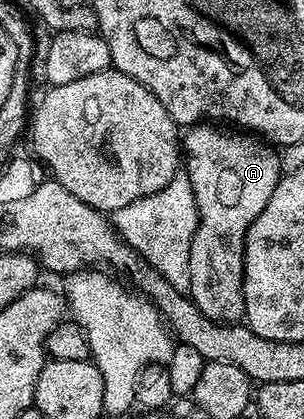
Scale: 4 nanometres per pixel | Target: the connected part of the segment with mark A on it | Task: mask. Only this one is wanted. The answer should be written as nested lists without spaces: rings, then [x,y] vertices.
[[[204,121],[198,125],[192,125],[186,128],[185,134],[181,139],[181,147],[185,152],[185,174],[188,181],[191,182],[191,188],[193,189],[193,197],[197,201],[197,213],[199,214],[199,224],[197,225],[197,229],[195,230],[195,236],[193,237],[193,241],[191,242],[191,252],[189,253],[189,261],[187,264],[189,265],[189,277],[191,278],[191,293],[190,299],[195,302],[197,305],[197,309],[201,309],[201,313],[205,313],[205,317],[209,317],[209,321],[213,321],[214,323],[221,323],[224,325],[235,325],[240,322],[246,316],[247,310],[245,309],[245,297],[243,296],[243,258],[245,257],[245,241],[247,240],[247,234],[249,233],[249,229],[253,225],[253,221],[257,221],[257,217],[261,213],[261,209],[265,209],[265,205],[269,205],[269,197],[273,197],[273,189],[277,189],[277,185],[279,184],[279,180],[281,178],[281,159],[277,154],[276,148],[274,146],[268,145],[262,138],[256,137],[251,133],[240,133],[238,130],[230,129],[231,131],[226,131],[225,128],[219,127],[223,125],[212,125],[210,122]]]

